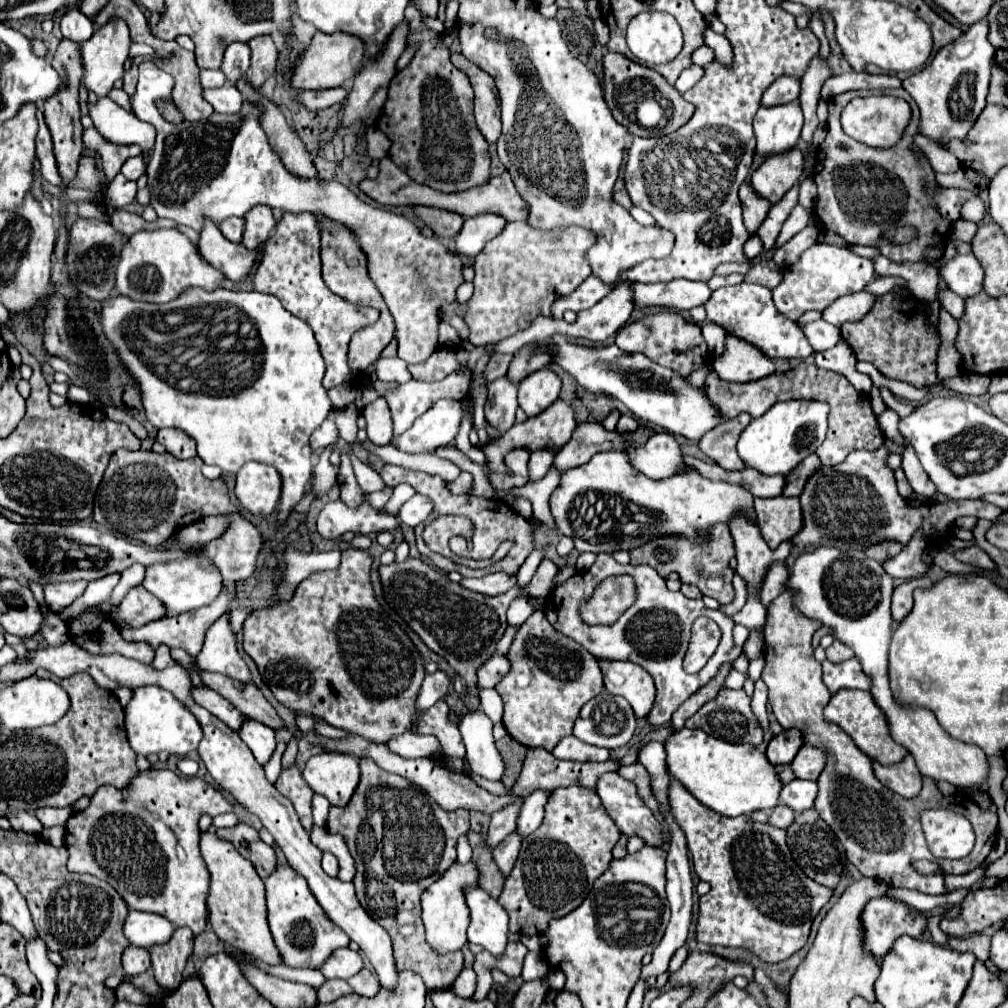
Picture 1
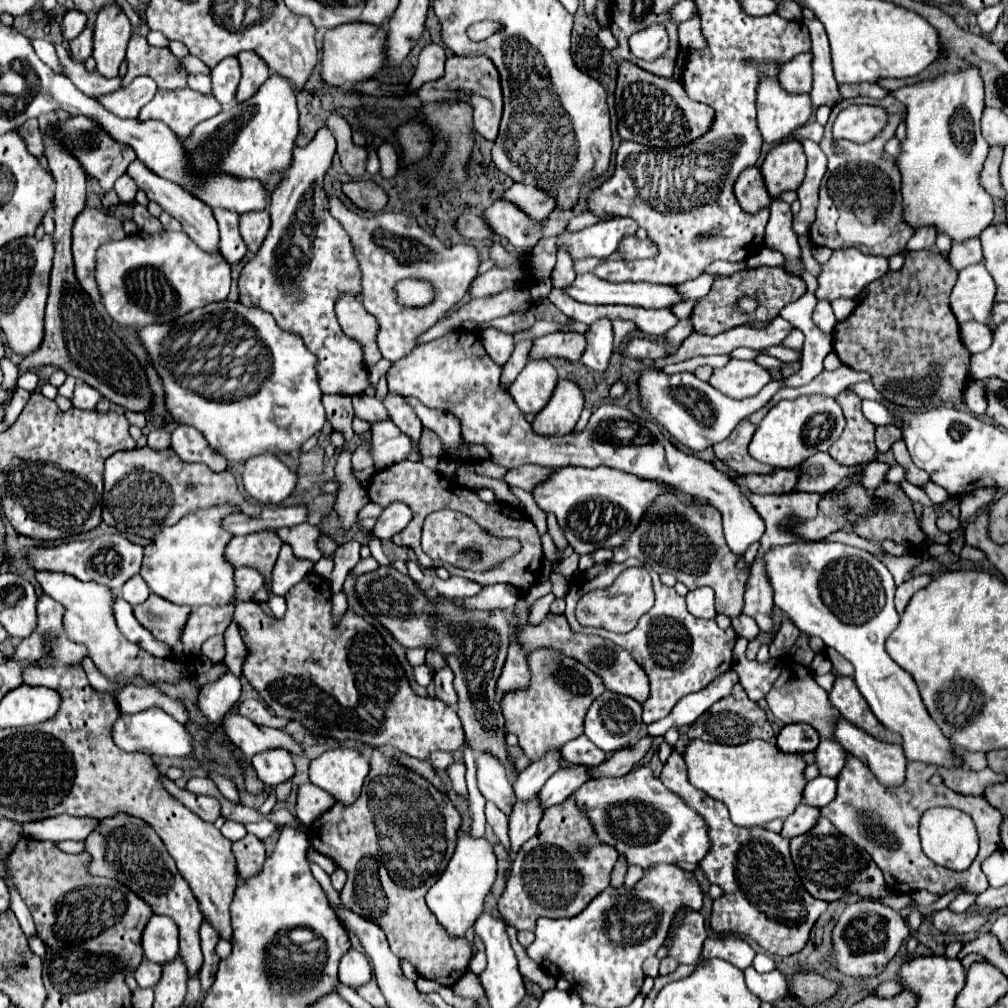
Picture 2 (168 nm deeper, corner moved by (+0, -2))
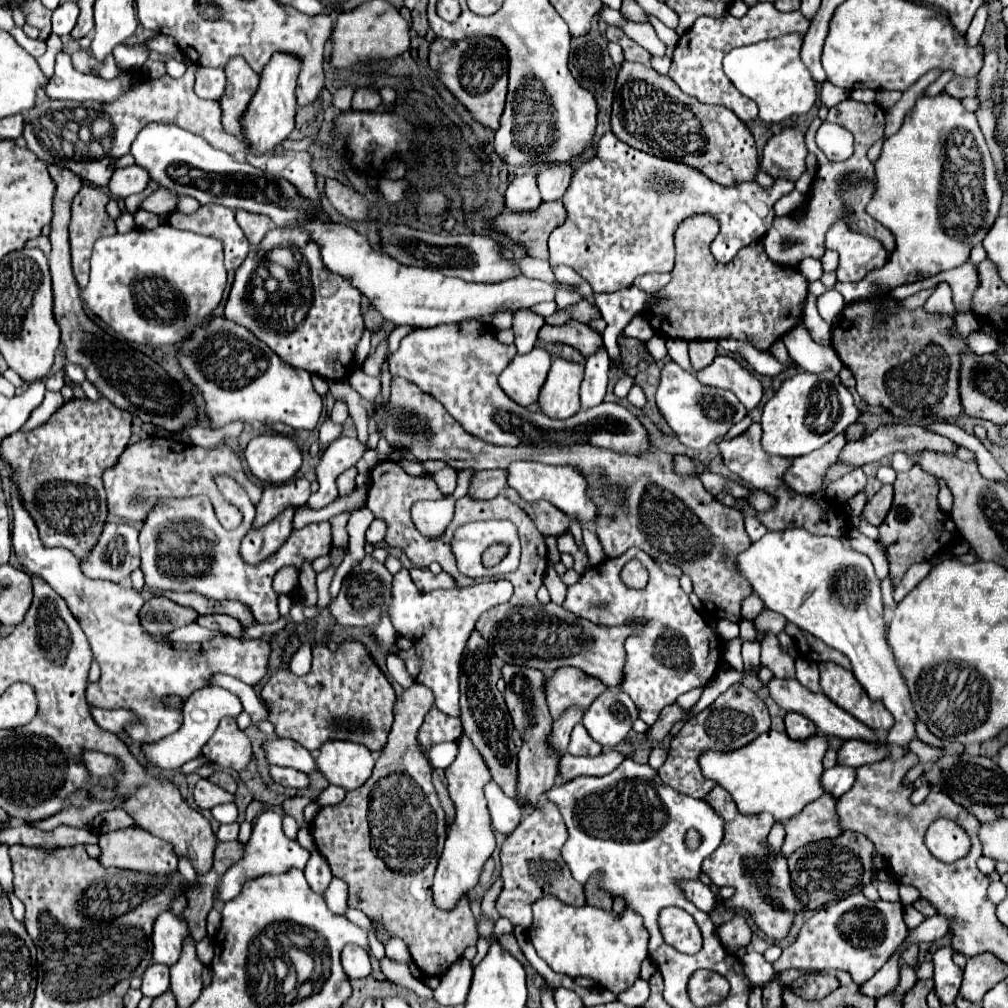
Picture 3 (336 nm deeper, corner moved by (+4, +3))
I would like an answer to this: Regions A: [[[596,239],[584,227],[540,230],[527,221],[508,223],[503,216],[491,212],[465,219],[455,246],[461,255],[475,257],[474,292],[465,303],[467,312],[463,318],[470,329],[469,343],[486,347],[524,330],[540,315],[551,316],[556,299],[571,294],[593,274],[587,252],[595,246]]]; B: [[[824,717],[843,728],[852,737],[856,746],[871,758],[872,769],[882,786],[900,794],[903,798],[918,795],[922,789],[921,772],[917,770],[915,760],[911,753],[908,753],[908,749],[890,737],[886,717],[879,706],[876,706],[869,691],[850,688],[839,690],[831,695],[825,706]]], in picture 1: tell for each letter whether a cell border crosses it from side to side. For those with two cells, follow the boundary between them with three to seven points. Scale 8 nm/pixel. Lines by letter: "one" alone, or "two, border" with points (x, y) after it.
A: two, border (509, 224), (491, 239), (474, 256)
B: two, border (907, 752), (902, 759), (889, 764), (881, 763), (876, 759), (871, 760)

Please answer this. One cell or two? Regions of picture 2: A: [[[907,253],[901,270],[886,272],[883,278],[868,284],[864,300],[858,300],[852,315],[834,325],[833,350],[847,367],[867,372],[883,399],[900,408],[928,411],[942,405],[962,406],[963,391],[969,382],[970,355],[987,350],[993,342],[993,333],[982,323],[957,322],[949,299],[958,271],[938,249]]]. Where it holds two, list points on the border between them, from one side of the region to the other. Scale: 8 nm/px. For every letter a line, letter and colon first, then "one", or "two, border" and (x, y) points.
A: two, border (959, 323), (960, 341), (971, 353)

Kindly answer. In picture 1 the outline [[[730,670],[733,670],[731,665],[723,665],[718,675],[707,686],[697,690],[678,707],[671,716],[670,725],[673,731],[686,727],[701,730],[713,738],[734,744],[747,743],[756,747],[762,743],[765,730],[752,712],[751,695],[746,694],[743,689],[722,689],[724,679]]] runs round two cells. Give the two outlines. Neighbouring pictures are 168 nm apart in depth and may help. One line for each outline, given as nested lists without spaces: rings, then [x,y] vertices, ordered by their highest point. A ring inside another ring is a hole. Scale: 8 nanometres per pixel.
[[[723,665],[718,675],[715,676],[707,686],[703,686],[703,688],[697,690],[696,693],[689,696],[688,699],[678,707],[671,716],[670,725],[673,731],[679,731],[685,728],[687,720],[694,716],[703,704],[706,704],[706,702],[709,702],[709,700],[712,700],[718,695],[718,691],[722,689],[724,679],[726,679],[730,670],[733,670],[731,665]]]
[[[720,689],[715,698],[703,704],[696,714],[687,720],[685,727],[701,730],[725,742],[753,744],[754,747],[762,743],[765,734],[757,716],[752,712],[751,695],[746,694],[743,689]]]

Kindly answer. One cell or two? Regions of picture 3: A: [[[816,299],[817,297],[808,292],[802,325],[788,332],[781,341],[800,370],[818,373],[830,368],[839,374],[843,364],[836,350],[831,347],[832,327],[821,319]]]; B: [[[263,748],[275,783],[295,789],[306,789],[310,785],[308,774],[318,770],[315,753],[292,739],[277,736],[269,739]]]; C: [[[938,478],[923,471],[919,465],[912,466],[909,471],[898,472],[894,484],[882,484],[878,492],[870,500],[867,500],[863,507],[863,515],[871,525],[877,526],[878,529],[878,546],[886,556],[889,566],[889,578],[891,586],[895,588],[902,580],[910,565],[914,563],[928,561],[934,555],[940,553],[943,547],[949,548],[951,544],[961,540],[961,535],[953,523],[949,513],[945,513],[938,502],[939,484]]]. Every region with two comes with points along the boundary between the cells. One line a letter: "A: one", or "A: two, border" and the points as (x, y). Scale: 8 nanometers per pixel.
A: two, border (802, 324), (816, 342), (830, 346)
B: two, border (271, 764), (289, 766), (307, 775)
C: two, border (893, 484), (893, 501), (879, 526)

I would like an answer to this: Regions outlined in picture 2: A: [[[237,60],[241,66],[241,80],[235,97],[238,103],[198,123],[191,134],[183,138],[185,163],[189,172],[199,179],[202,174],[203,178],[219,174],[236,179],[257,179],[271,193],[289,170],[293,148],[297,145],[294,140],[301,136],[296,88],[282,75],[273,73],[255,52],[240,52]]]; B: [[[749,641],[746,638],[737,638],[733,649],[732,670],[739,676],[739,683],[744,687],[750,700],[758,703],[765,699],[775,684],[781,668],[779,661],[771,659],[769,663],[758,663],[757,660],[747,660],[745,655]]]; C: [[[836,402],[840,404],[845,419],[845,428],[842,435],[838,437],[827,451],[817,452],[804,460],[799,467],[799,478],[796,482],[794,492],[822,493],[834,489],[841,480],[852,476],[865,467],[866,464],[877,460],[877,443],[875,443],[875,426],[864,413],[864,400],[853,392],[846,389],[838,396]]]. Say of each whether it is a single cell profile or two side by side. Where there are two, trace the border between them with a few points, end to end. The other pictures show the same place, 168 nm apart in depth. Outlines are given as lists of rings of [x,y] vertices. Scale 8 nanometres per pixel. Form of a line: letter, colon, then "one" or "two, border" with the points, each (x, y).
A: two, border (272, 72), (250, 97), (238, 103)
B: one
C: two, border (827, 450), (843, 465), (864, 465)

